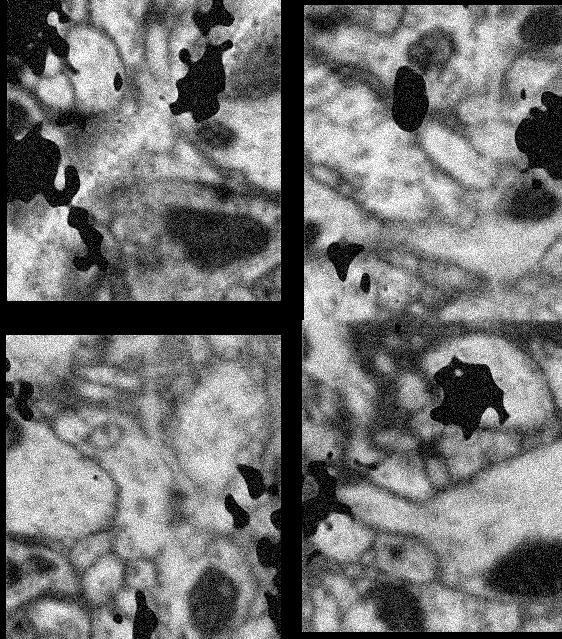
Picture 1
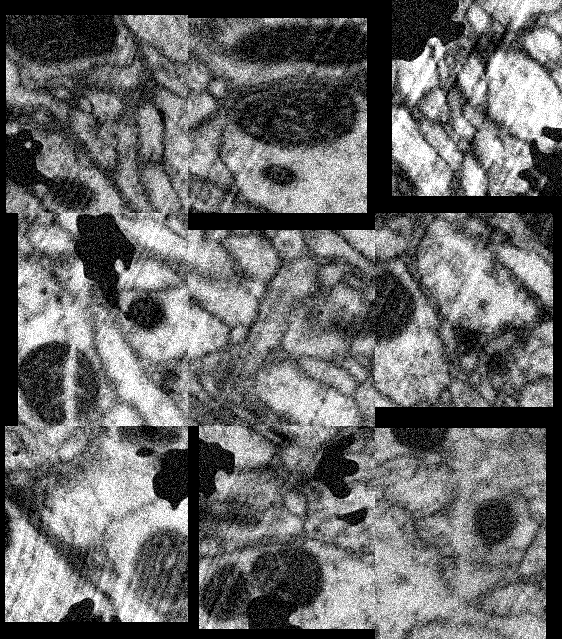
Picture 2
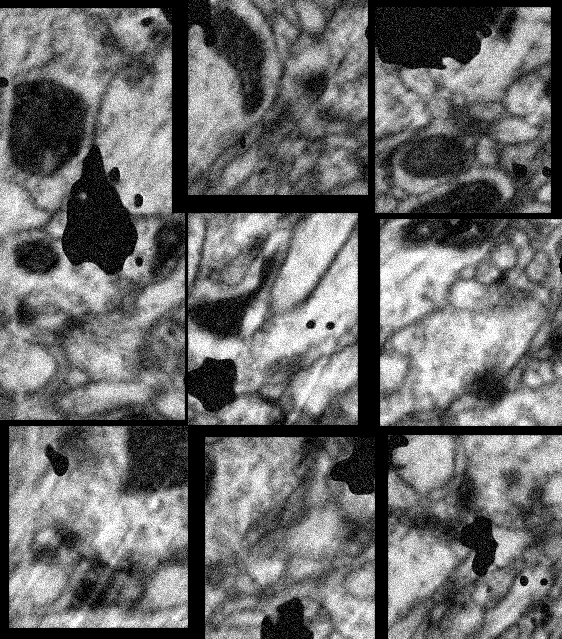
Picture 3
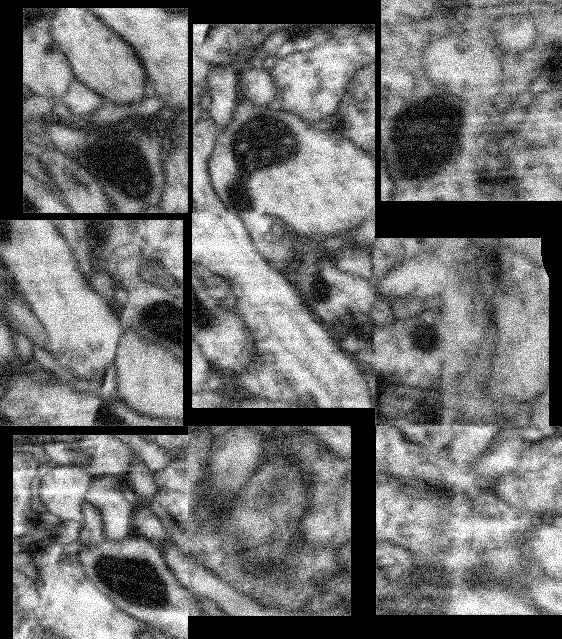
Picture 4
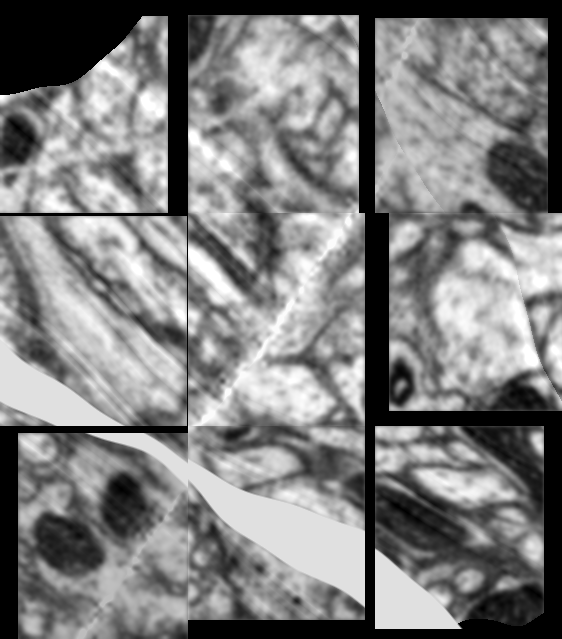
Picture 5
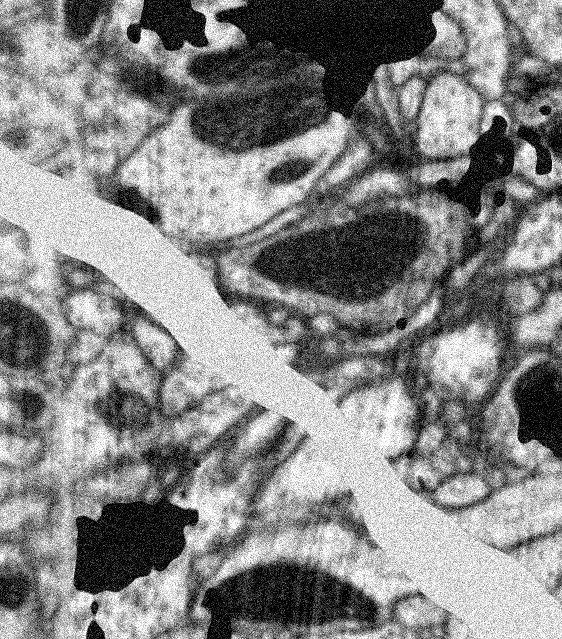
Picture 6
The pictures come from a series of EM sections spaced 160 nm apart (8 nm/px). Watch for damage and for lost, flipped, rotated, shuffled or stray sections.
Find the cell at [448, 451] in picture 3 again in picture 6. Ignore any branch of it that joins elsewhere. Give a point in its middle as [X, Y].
[536, 569]

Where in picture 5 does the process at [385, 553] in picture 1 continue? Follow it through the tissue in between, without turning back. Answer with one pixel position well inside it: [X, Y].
[120, 501]

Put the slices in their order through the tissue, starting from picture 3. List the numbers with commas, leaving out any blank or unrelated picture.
3, 4, 5, 1, 6, 2

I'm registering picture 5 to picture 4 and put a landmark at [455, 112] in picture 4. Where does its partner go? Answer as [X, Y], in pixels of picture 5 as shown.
[460, 23]

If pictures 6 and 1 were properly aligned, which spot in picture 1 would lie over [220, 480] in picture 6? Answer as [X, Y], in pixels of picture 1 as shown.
[329, 115]

